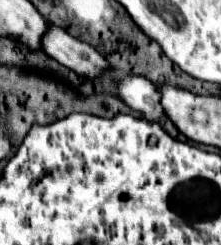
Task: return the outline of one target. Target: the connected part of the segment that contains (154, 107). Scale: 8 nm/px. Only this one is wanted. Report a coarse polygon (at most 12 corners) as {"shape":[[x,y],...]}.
{"shape":[[123,76],[117,92],[151,122],[165,114],[159,92],[143,76]]}

